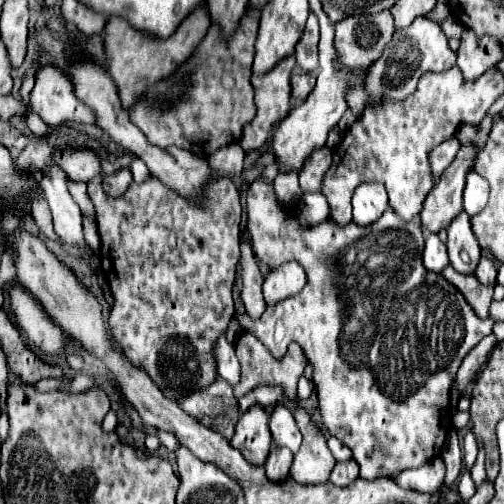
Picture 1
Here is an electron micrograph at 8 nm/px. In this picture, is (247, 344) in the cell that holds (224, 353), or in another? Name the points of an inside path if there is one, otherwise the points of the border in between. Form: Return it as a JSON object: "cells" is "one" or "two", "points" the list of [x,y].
{"cells":"two","points":[[233,344],[236,356],[239,360],[239,365],[241,366],[239,382],[238,384],[236,384],[236,386],[233,387]]}

